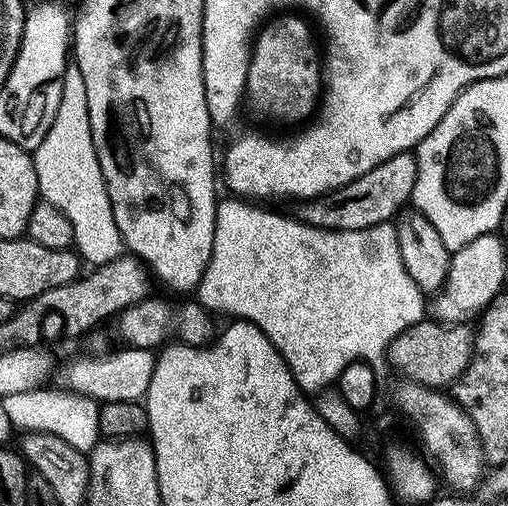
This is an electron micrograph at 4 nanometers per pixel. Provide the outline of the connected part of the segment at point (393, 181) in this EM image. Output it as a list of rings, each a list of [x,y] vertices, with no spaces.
[[[409,151],[396,153],[391,159],[377,164],[371,171],[365,172],[359,179],[353,180],[341,189],[308,200],[301,213],[302,220],[311,226],[333,232],[343,230],[368,232],[372,226],[390,222],[410,202],[417,177],[416,156]]]

